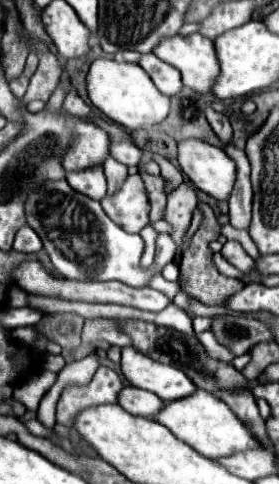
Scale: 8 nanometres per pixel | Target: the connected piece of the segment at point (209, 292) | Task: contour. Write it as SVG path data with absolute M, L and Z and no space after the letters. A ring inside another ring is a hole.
M199 201L197 207L203 209L203 225L199 225L199 229L195 231L195 235L191 237L191 241L189 241L189 245L187 245L185 253L183 253L181 265L179 265L179 267L181 267L181 275L185 277L185 281L183 281L183 291L189 293L191 297L203 301L203 303L219 303L219 301L227 299L231 293L237 293L243 283L241 283L239 279L229 279L229 277L225 277L225 275L221 275L221 273L217 271L217 267L215 267L215 263L213 263L213 251L211 251L209 243L215 241L215 239L219 239L219 229L221 229L221 225L219 225L219 221L217 221L213 209L211 209L207 203Z

